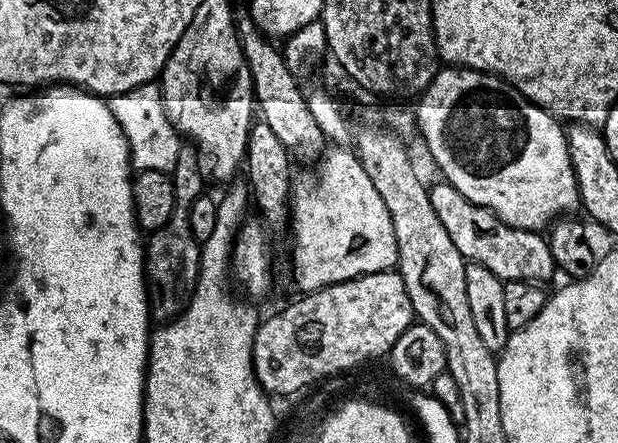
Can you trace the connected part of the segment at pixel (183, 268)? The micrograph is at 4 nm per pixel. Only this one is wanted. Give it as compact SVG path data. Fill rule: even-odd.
M182 146L178 161L171 172L175 205L167 225L148 236L145 248L145 285L149 300L149 314L157 321L172 321L181 314L189 303L197 284L197 274L201 268L201 249L197 238L191 233L189 210L203 194L201 166L197 164L197 152L192 146Z

